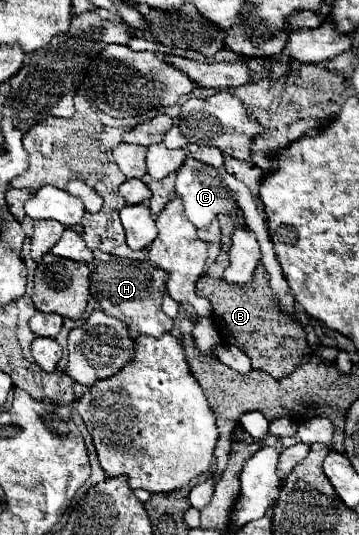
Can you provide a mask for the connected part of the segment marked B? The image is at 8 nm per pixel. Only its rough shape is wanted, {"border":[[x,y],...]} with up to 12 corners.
{"border":[[232,226],[196,284],[226,346],[254,370],[288,376],[308,362],[302,324],[282,312],[262,264],[224,280]]}

